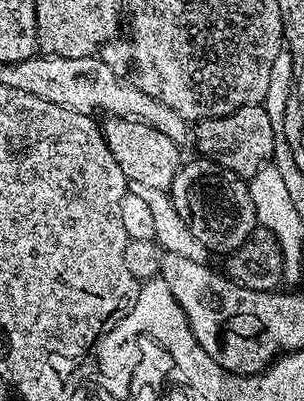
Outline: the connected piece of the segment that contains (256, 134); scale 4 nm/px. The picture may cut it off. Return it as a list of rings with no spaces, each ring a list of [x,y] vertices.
[[[262,104],[245,106],[223,118],[203,118],[196,126],[197,153],[247,180],[254,178],[256,172],[273,159],[275,137],[272,120],[268,120],[268,112]]]

